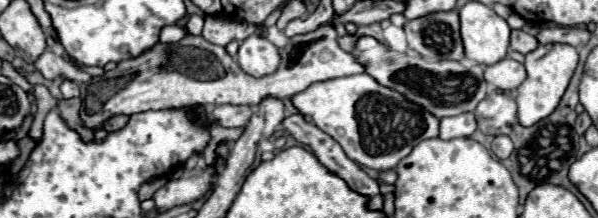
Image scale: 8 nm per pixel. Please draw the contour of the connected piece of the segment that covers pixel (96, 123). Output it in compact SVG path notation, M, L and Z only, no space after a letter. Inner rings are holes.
M319 27L307 35L295 35L279 49L281 65L275 75L251 77L237 61L219 45L205 41L201 35L185 35L179 43L157 43L149 51L135 59L121 61L113 71L101 77L93 77L89 83L81 83L81 121L87 129L103 129L105 121L115 115L135 115L151 109L183 109L199 105L259 105L267 97L293 97L305 91L309 85L365 73L365 65L357 55L343 51L337 45L335 27Z

